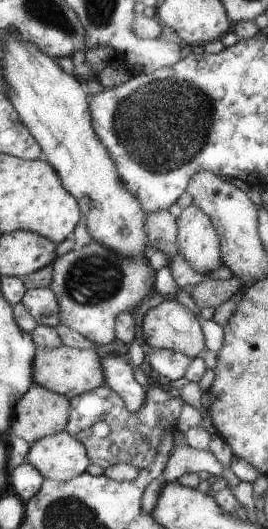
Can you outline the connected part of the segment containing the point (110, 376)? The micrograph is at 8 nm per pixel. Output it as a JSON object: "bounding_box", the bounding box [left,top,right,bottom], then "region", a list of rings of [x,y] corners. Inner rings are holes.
{"bounding_box":[101,354,147,413],"region":[[[117,354],[103,357],[101,363],[105,371],[105,384],[123,399],[127,411],[135,413],[143,409],[147,391],[135,381],[134,366],[131,367],[122,356]]]}

